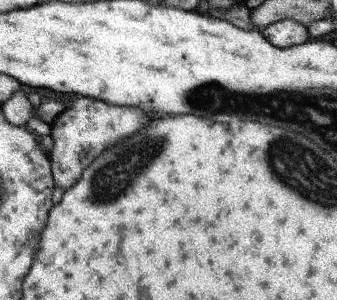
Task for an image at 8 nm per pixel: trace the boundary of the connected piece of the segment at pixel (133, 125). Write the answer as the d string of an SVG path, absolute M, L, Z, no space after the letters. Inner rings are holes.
M75 97L71 107L65 107L50 124L49 135L53 139L53 147L48 157L54 185L63 191L69 189L81 177L81 172L91 163L93 157L97 157L105 148L119 143L119 139L129 137L150 119L150 115L145 117L139 109L111 107L101 101Z

